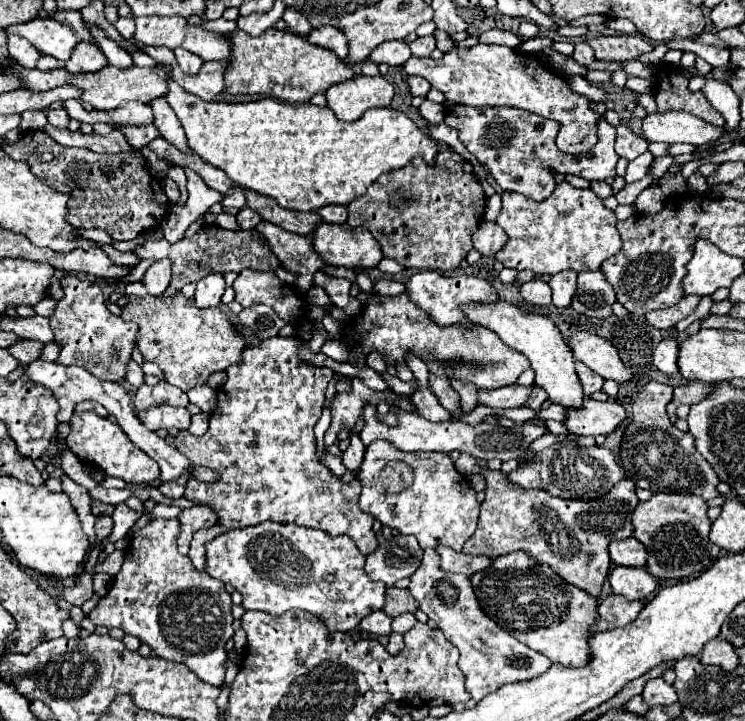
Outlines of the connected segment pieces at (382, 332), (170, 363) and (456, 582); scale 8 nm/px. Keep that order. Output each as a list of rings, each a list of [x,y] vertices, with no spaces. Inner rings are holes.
[[[408,290],[398,296],[370,294],[368,302],[360,310],[360,316],[352,324],[344,326],[340,342],[348,348],[362,348],[366,356],[372,350],[378,350],[390,368],[406,364],[406,354],[416,354],[428,364],[430,374],[472,382],[482,390],[510,386],[524,370],[530,368],[530,362],[520,352],[502,344],[498,334],[486,326],[474,322],[466,326],[438,326],[428,312],[410,300]]]
[[[176,292],[174,296],[168,296],[168,298],[164,298],[164,296],[126,296],[126,298],[128,298],[128,304],[122,306],[120,316],[138,322],[144,338],[150,338],[150,342],[138,342],[138,350],[142,352],[146,362],[158,364],[158,368],[166,376],[166,382],[170,382],[186,392],[194,386],[206,384],[210,374],[226,370],[230,364],[240,364],[240,352],[244,348],[244,338],[238,332],[234,332],[228,316],[220,308],[200,310],[200,308],[196,308],[194,300],[186,300],[180,292]],[[148,312],[150,312],[150,324],[146,324],[146,320],[144,322],[138,320],[138,318],[146,318]]]
[[[434,548],[424,550],[420,568],[412,574],[408,590],[418,600],[420,610],[438,624],[444,636],[460,650],[460,670],[466,676],[466,690],[474,702],[480,702],[490,692],[496,692],[508,682],[528,680],[540,676],[550,668],[550,660],[522,642],[518,642],[510,632],[502,630],[494,620],[490,620],[474,596],[468,576],[448,574],[438,570],[438,554]]]

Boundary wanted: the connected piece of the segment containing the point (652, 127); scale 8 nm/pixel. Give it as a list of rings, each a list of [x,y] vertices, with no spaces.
[[[654,112],[642,120],[642,136],[648,142],[690,142],[690,144],[710,144],[724,134],[724,128],[714,128],[712,124],[700,120],[686,112]]]

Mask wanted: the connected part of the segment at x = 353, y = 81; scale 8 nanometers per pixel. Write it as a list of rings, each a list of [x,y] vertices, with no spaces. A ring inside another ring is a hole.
[[[354,76],[350,80],[338,82],[326,90],[328,106],[336,114],[338,120],[354,122],[358,120],[368,108],[376,106],[390,106],[394,96],[394,88],[382,76]]]

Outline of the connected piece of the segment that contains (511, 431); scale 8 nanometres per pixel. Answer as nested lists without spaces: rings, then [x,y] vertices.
[[[366,406],[364,408],[364,428],[360,432],[360,440],[364,442],[364,446],[372,444],[374,440],[382,438],[392,442],[396,448],[406,450],[406,452],[452,452],[452,450],[460,450],[470,454],[472,458],[482,458],[482,460],[492,460],[492,458],[500,458],[510,460],[510,458],[520,458],[522,452],[528,448],[528,444],[532,440],[536,440],[538,436],[542,436],[546,432],[544,426],[534,426],[530,422],[524,424],[516,424],[514,428],[504,428],[504,426],[490,426],[490,424],[478,424],[478,426],[470,426],[464,422],[456,422],[456,420],[446,420],[446,422],[430,422],[424,416],[416,414],[416,412],[406,412],[398,406],[392,406],[390,412],[398,418],[396,426],[388,426],[378,418],[378,412],[374,406]]]

